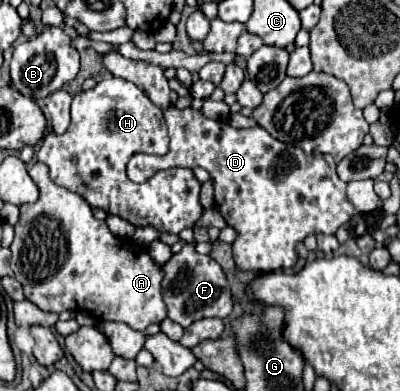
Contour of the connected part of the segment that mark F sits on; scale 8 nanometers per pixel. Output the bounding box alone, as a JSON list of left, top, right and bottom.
[164,241,232,327]

